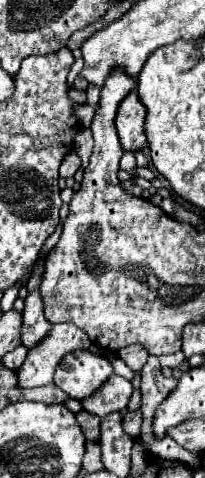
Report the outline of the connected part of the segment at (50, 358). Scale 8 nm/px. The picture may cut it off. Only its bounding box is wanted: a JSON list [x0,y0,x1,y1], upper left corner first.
[17,323,91,387]

